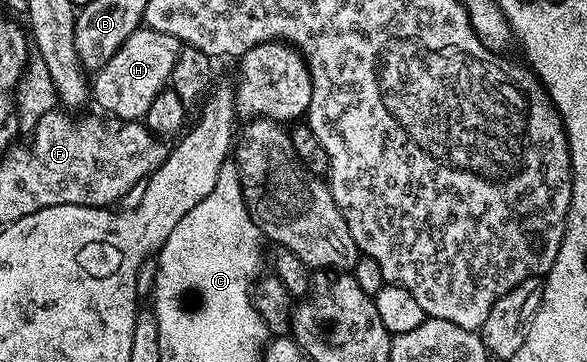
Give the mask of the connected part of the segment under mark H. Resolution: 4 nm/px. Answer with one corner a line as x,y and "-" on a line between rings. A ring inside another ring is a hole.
147,28
136,30
130,40
126,40
126,44
122,44
122,48
118,48
110,60
106,60
104,67
95,71
90,82
90,94
94,102
104,109
101,111
105,115
113,118
143,119
155,97
169,85
181,45
177,38
166,32

